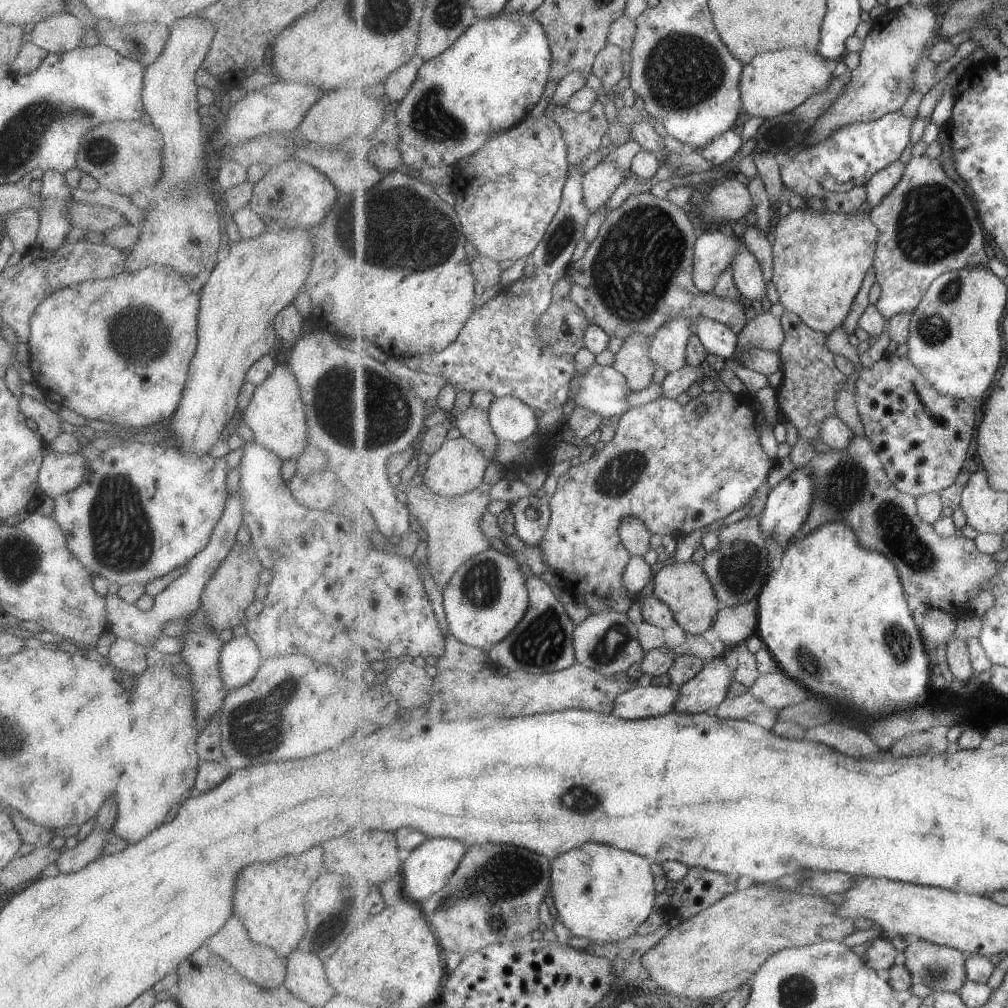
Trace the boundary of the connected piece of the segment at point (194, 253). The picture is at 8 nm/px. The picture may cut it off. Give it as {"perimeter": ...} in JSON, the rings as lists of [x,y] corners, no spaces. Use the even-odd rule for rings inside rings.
{"perimeter":[[[198,14],[190,15],[189,17],[184,17],[181,19],[176,19],[174,23],[177,25],[169,29],[168,40],[166,41],[165,47],[161,55],[149,65],[143,76],[143,87],[141,90],[141,99],[142,99],[142,108],[149,118],[151,119],[151,124],[156,130],[160,133],[162,141],[162,154],[160,156],[161,160],[161,171],[159,174],[159,179],[157,183],[151,188],[150,191],[147,191],[147,197],[149,199],[149,204],[151,205],[151,210],[145,210],[145,218],[141,220],[141,224],[136,226],[138,228],[138,238],[134,248],[127,252],[126,264],[124,271],[133,273],[137,270],[143,269],[144,267],[149,267],[152,265],[165,266],[175,270],[178,274],[181,274],[184,278],[196,277],[199,272],[203,270],[207,272],[212,272],[213,268],[217,263],[217,251],[220,248],[220,242],[224,239],[223,234],[223,210],[221,205],[218,203],[218,199],[211,190],[211,182],[209,182],[209,174],[207,173],[206,160],[204,159],[204,147],[206,146],[206,137],[201,134],[201,120],[197,110],[200,107],[198,101],[196,100],[196,85],[194,84],[194,73],[201,67],[203,58],[205,58],[206,53],[208,52],[211,40],[214,36],[213,26],[205,20],[202,20],[202,17],[199,17]]]}

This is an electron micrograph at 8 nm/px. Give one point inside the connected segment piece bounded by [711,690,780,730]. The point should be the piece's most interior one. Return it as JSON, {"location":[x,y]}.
{"location":[745,707]}

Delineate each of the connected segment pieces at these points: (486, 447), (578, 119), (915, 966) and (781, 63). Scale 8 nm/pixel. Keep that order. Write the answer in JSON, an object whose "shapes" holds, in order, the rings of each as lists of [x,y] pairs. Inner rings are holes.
{"shapes":[[[[473,406],[455,419],[455,425],[463,437],[473,441],[479,449],[490,458],[495,460],[499,438],[495,435],[490,424],[490,414],[483,409],[475,409]]],[[[603,99],[597,100],[594,108],[585,113],[577,113],[557,103],[550,106],[549,112],[564,131],[570,165],[578,165],[602,147],[603,136],[609,130]]],[[[910,939],[909,946],[901,951],[901,963],[912,973],[915,986],[928,985],[935,991],[959,992],[966,984],[966,961],[968,954],[958,949],[923,941]]],[[[784,49],[759,54],[742,73],[743,109],[751,117],[763,120],[785,115],[802,106],[812,95],[830,87],[833,62],[805,49]]]]}

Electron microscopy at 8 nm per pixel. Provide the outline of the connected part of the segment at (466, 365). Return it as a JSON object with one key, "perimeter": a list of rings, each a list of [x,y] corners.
{"perimeter":[[[571,168],[570,175],[562,195],[562,204],[559,206],[550,228],[539,247],[532,253],[531,257],[535,262],[535,271],[532,276],[521,276],[495,297],[488,300],[482,306],[474,309],[474,314],[467,320],[466,326],[459,334],[458,340],[451,344],[451,347],[443,351],[433,353],[405,355],[398,358],[404,366],[409,366],[412,370],[423,372],[429,375],[436,375],[445,378],[446,386],[456,388],[456,392],[470,392],[472,396],[478,391],[488,391],[494,394],[495,399],[513,396],[525,401],[534,412],[540,416],[549,411],[557,412],[559,407],[568,403],[570,396],[570,381],[576,374],[579,366],[576,358],[569,354],[559,354],[554,348],[542,339],[540,335],[541,316],[551,307],[553,301],[553,288],[559,280],[565,276],[569,277],[573,270],[573,254],[575,254],[575,244],[579,244],[585,236],[585,224],[591,212],[586,208],[585,196],[583,195],[582,179],[585,171]]]}

